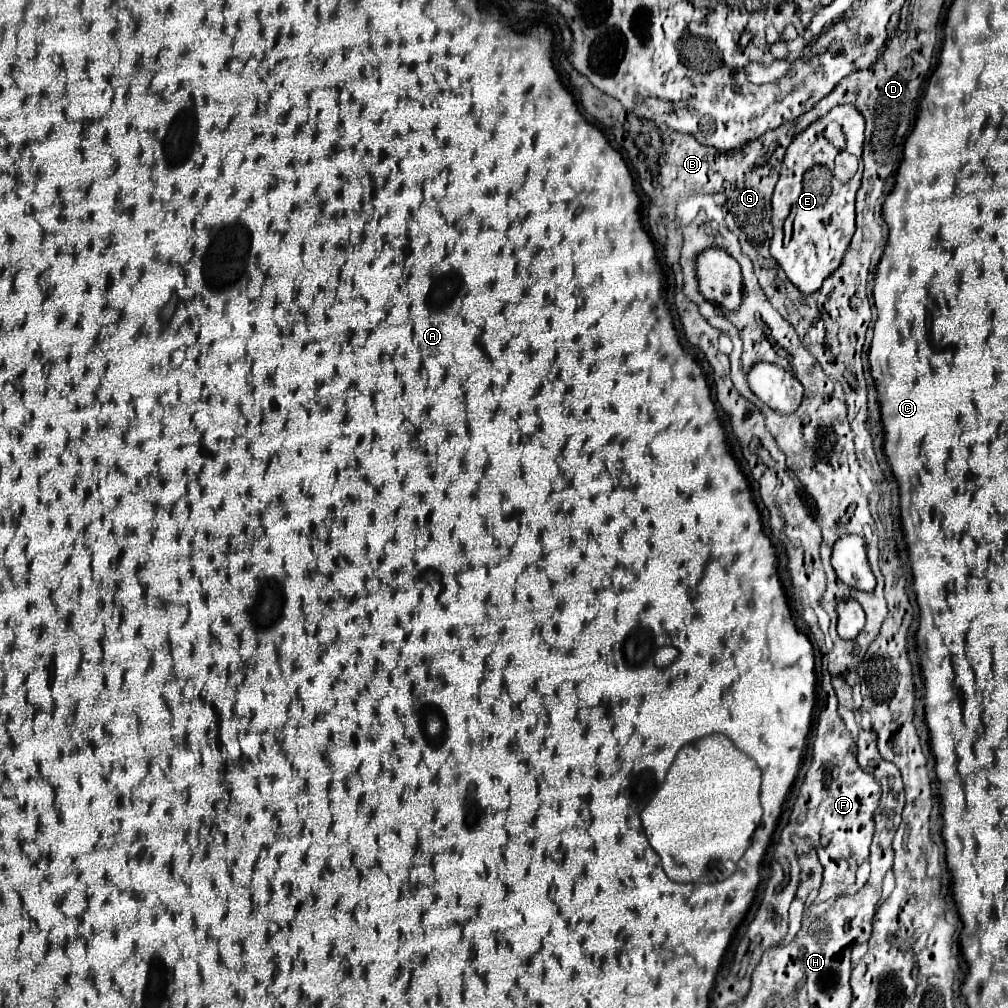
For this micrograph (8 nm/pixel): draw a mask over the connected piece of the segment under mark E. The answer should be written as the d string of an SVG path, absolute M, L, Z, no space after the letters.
M838 106L820 120L812 122L786 150L780 180L772 196L774 238L770 244L770 254L782 266L788 280L802 292L802 296L822 288L822 282L842 264L842 258L850 246L854 234L854 198L860 188L862 164L848 184L840 184L832 170L834 158L840 150L848 150L860 158L862 144L864 118L854 106Z

